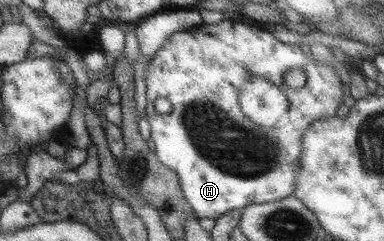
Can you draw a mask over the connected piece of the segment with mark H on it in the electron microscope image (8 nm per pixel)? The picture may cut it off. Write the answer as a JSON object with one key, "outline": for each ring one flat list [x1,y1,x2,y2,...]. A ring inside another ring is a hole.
{"outline":[[224,19,218,24,205,24,202,23,192,29,182,30,174,33,174,35,168,38,168,41,159,49,152,60,148,62,148,67,145,71,146,83,147,83,147,114,151,127,151,139,154,140,156,150,154,154,156,159,160,160,167,168,175,171,178,174,179,180,181,181,182,192,184,193,188,204,196,213,196,218,211,218,215,221,218,220,223,213,230,212,234,209,244,209,247,206,253,204,262,203,273,203,274,201,281,201,282,199,289,197,294,192,296,180,301,168,301,153,302,153,302,142,306,130,315,122,321,119,330,119,337,115,338,108,343,103,344,83,340,80,338,73,332,66,320,62,314,59,312,56,309,57,298,44,284,43,280,41,273,33,270,33,264,28,260,28,257,25,249,25,243,22,237,22,234,20],[301,69,307,75,305,86,298,91,294,89,288,89,285,85,282,85,282,75,287,71],[256,79,262,79,262,81,269,81,274,85,280,87,284,92,286,99,288,100,289,106,288,111,280,117,273,125,269,128,263,128,259,126,255,121,252,121,243,111,240,105,240,92,243,85,246,85,248,81,256,81],[156,99,168,99,172,103,172,111,167,114,160,114,154,109,154,102]]}

